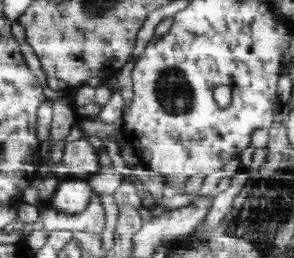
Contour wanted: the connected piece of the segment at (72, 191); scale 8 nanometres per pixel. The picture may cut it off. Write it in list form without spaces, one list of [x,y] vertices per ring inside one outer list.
[[[66,174],[60,179],[50,207],[60,212],[82,211],[95,196],[88,178],[81,175]]]

